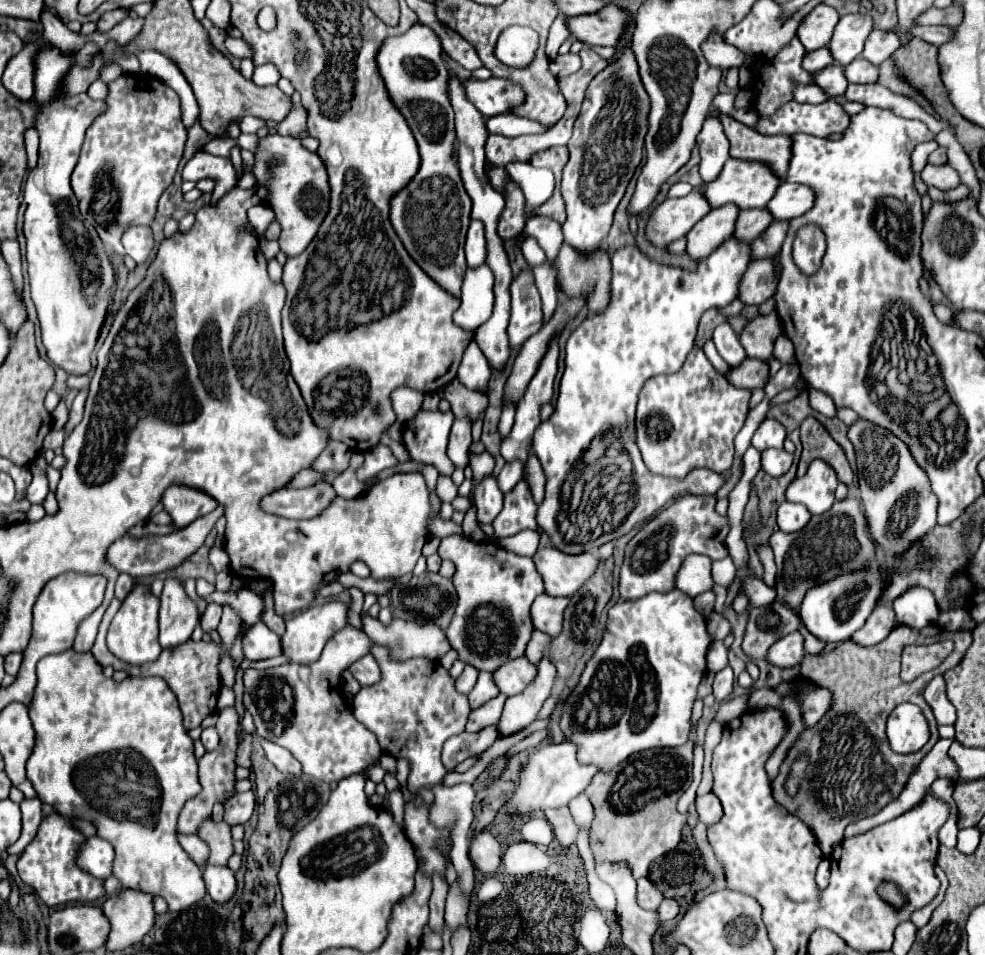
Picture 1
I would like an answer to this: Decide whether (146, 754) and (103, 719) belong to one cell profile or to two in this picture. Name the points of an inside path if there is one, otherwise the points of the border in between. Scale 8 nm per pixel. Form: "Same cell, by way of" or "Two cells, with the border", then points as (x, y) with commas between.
Same cell, by way of (146, 753)

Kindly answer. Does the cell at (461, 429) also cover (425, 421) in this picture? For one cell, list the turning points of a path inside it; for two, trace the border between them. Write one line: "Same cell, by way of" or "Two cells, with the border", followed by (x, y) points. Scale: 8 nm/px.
Two cells, with the border (455, 419), (455, 422), (453, 423), (450, 432), (449, 444), (447, 447), (448, 458), (452, 461), (453, 467), (455, 468)

